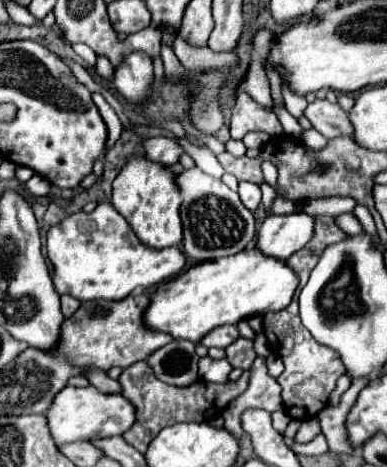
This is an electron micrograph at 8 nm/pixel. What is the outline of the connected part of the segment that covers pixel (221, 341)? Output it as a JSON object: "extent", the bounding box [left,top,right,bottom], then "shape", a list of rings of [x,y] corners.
{"extent":[201,324,239,348],"shape":[[[227,324],[227,326],[219,326],[219,328],[211,330],[209,334],[205,334],[205,336],[201,338],[201,344],[207,346],[207,348],[211,348],[211,346],[227,348],[227,346],[233,344],[237,338],[239,338],[239,330],[237,330],[237,326]]]}

